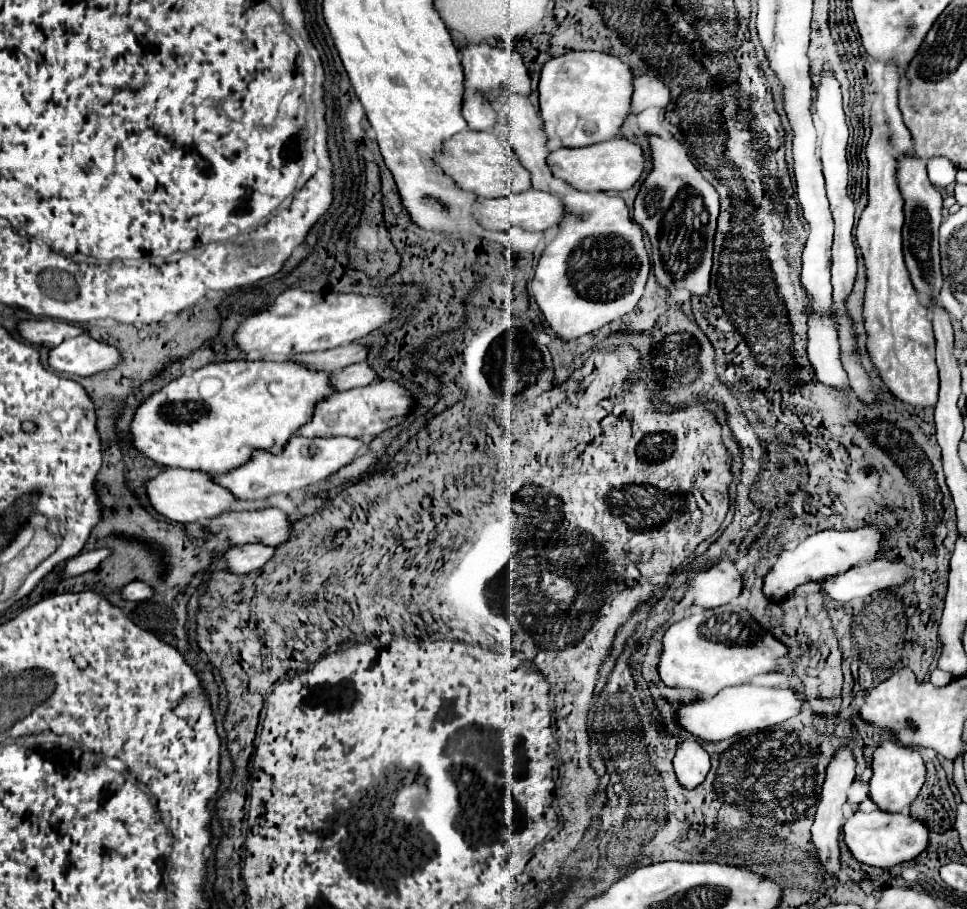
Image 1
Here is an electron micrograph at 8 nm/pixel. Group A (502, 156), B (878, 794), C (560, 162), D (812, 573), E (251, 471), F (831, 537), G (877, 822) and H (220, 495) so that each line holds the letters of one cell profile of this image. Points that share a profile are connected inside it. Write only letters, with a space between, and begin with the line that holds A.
A
B
C
D F
E
G
H

